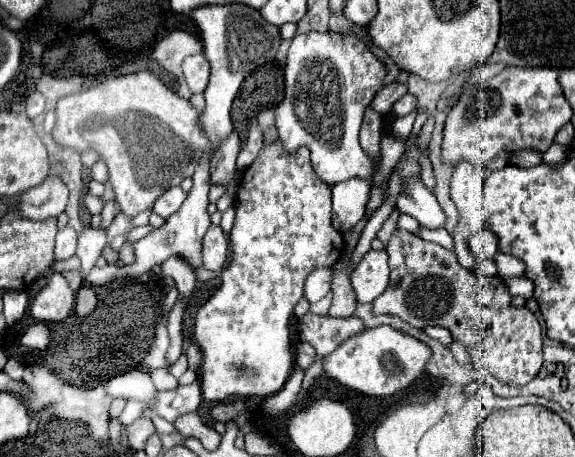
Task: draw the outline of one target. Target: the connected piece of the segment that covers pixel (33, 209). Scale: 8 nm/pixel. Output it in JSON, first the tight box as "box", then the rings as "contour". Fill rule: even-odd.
{"box":[18,177,68,221],"contour":[[[48,177],[42,185],[26,191],[20,197],[18,211],[28,219],[44,221],[44,219],[58,217],[60,213],[64,213],[66,201],[68,201],[66,185],[56,177]]]}

